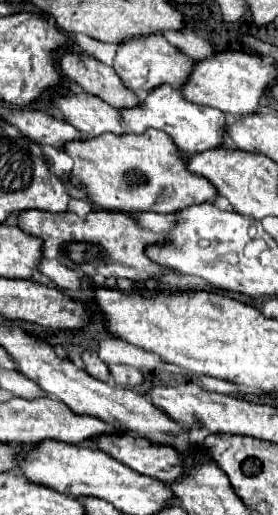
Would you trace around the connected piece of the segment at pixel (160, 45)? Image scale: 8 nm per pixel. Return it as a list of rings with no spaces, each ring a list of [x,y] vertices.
[[[147,34],[147,36],[135,36],[135,38],[127,38],[125,42],[121,42],[117,46],[117,56],[113,60],[113,68],[119,74],[119,78],[123,80],[123,84],[129,90],[151,90],[155,86],[161,84],[171,84],[175,88],[179,88],[185,80],[187,74],[191,72],[193,60],[187,58],[185,54],[181,54],[175,46],[171,46],[161,34]]]

